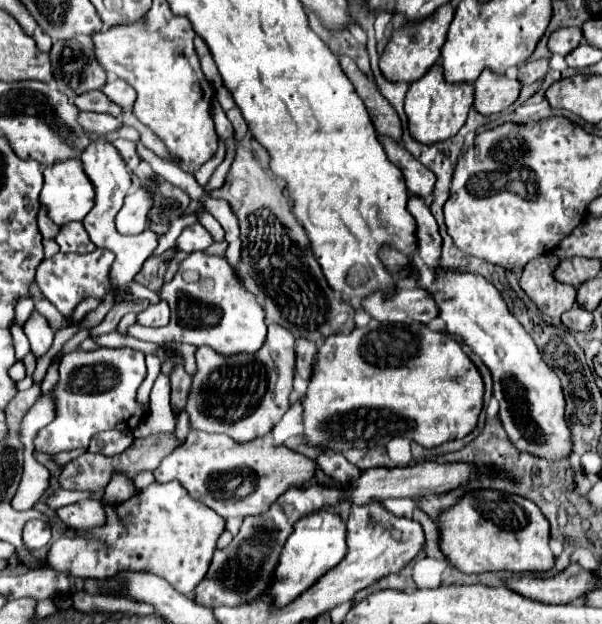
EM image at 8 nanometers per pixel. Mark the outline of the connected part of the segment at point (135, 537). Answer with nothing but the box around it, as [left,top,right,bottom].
[47,480,225,596]

